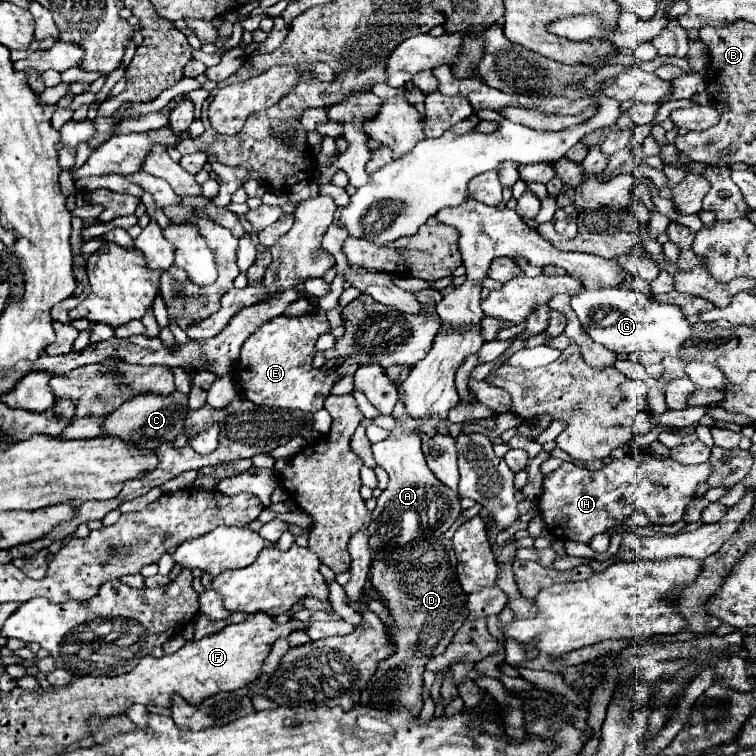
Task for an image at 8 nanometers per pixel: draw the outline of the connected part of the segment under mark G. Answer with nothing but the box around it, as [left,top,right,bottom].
[571,287,691,357]

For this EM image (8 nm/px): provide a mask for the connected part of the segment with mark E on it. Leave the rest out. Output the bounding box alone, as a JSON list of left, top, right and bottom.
[233,309,337,413]

